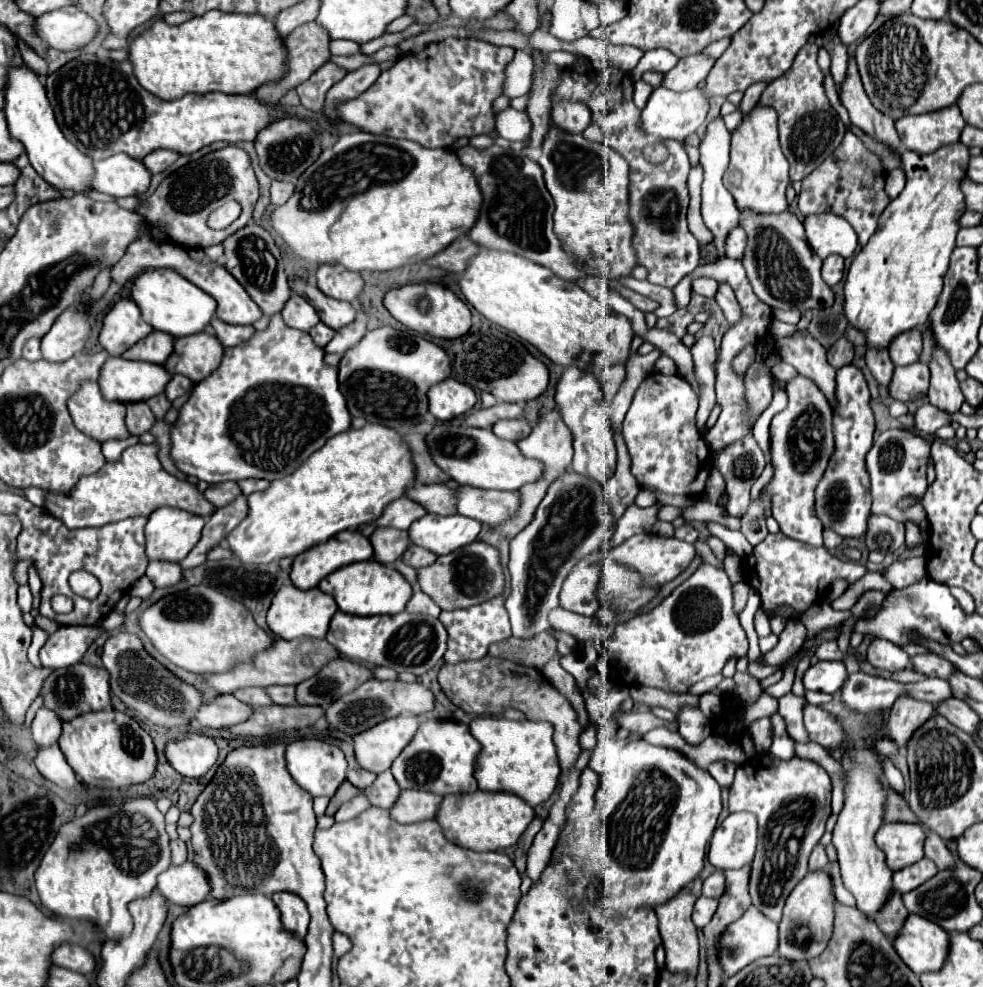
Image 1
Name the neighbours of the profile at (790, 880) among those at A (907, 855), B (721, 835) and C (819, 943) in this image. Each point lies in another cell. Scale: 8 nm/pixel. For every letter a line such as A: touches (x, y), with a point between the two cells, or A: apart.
A: apart
B: touches (757, 829)
C: touches (789, 895)

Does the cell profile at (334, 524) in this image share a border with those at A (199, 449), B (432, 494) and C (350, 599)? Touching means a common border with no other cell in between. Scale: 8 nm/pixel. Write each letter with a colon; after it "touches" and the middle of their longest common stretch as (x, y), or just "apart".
A: touches (309, 457)
B: touches (406, 488)
C: apart

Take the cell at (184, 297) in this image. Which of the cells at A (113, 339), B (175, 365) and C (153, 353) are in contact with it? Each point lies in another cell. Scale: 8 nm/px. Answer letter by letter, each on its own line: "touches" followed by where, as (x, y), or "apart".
A: touches (140, 312)
B: touches (192, 334)
C: touches (165, 332)

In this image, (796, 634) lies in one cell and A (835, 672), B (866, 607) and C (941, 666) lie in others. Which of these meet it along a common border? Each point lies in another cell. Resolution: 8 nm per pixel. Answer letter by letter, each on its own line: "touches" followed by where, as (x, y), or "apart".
A: apart
B: apart
C: apart

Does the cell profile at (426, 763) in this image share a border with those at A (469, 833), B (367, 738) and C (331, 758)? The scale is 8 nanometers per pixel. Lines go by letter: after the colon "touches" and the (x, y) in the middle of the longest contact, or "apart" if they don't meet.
A: touches (460, 793)
B: touches (406, 744)
C: apart

